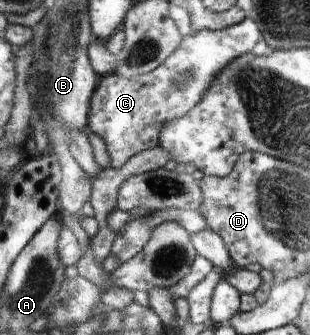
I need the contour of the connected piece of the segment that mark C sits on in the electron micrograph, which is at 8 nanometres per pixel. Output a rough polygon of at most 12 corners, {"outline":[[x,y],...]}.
{"outline":[[251,17],[182,36],[149,73],[100,77],[109,166],[159,146],[261,35]]}

